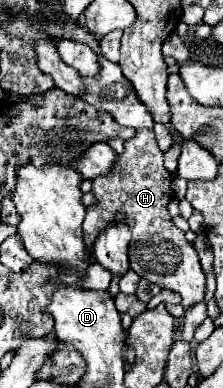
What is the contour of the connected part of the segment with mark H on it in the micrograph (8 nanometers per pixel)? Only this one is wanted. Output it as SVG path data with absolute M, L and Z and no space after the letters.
M137 130L135 138L125 142L125 152L117 158L113 168L103 176L93 178L91 182L91 192L97 200L97 206L87 208L83 220L87 252L93 250L93 242L103 232L103 228L117 222L117 214L123 214L121 222L125 222L133 234L129 240L131 270L151 284L157 284L159 288L181 294L183 308L205 300L205 274L201 270L199 256L195 248L185 240L185 234L171 222L171 216L167 212L167 204L173 198L173 174L169 174L163 166L163 154L157 148L153 130Z

